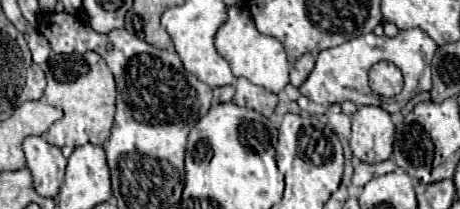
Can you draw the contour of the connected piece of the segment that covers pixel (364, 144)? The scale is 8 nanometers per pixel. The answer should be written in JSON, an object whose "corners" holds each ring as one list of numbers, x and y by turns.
{"corners":[[360,107,352,115,350,149,364,163,380,163,392,155,394,123,382,107]]}

